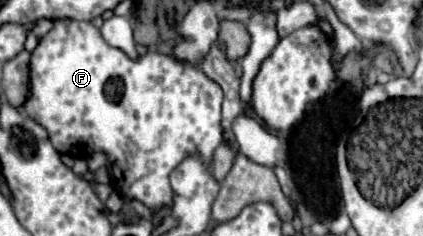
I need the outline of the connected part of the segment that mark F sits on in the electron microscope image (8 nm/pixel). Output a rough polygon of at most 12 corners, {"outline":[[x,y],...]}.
{"outline":[[53,22],[23,112],[57,152],[139,154],[123,198],[221,144],[219,84],[91,22]]}

